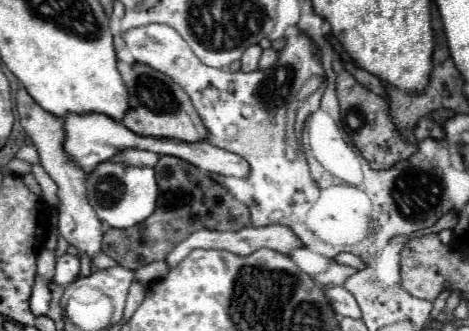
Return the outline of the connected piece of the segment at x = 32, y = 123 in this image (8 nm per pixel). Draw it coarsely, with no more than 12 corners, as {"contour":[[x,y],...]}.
{"contour":[[24,87],[20,125],[58,185],[58,233],[94,259],[102,223],[86,201],[84,169],[64,149],[62,119]]}

